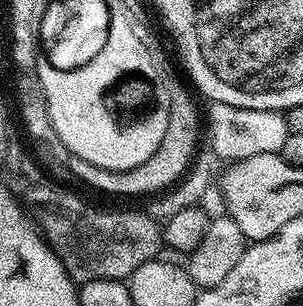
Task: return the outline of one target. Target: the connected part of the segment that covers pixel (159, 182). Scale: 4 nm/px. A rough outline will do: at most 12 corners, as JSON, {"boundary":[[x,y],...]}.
{"boundary":[[191,92],[168,98],[168,137],[133,169],[69,155],[78,182],[116,197],[160,195],[188,173],[202,137]]}

